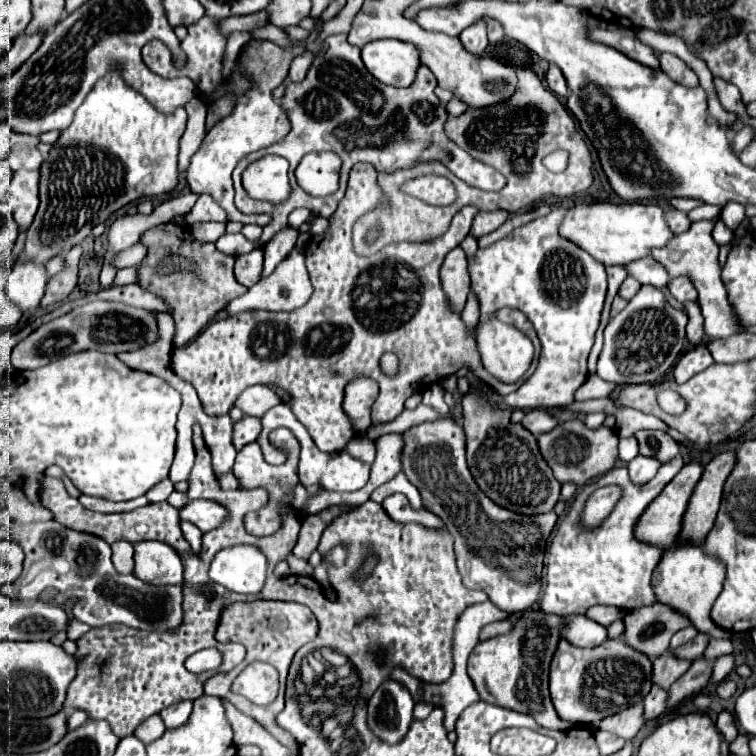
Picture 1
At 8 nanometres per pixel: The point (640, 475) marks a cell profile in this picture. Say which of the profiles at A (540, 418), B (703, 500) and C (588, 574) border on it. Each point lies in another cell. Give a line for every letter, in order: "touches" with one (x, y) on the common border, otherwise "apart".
A: apart
B: apart
C: touches (642, 483)

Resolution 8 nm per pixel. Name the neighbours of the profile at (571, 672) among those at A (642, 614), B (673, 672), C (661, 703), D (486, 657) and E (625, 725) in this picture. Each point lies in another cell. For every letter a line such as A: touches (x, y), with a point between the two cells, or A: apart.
A: touches (637, 649)
B: touches (652, 673)
C: touches (647, 694)
D: touches (548, 688)
E: touches (618, 711)

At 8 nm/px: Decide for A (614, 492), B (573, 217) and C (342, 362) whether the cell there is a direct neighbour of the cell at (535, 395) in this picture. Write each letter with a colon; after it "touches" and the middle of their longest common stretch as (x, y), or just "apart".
A: apart
B: touches (576, 243)
C: touches (537, 337)

